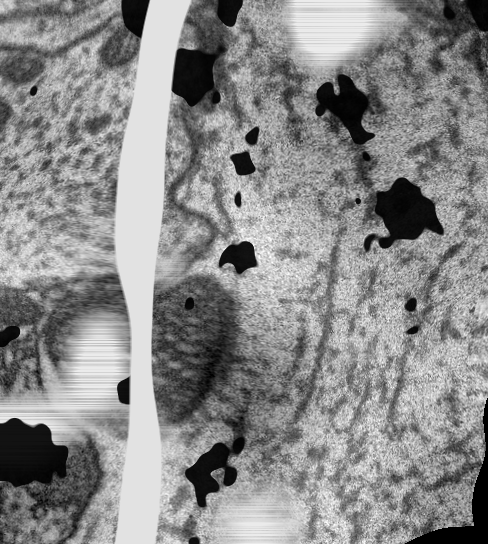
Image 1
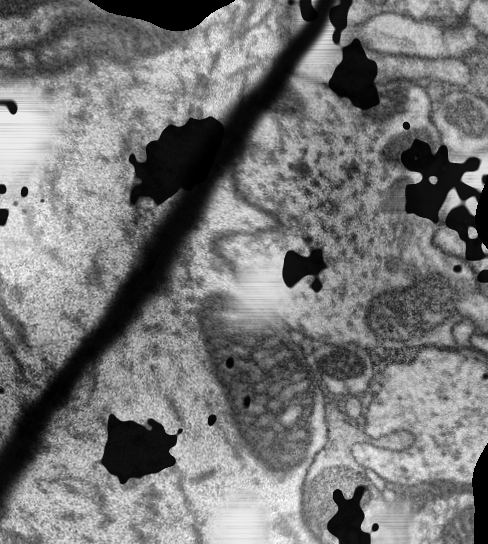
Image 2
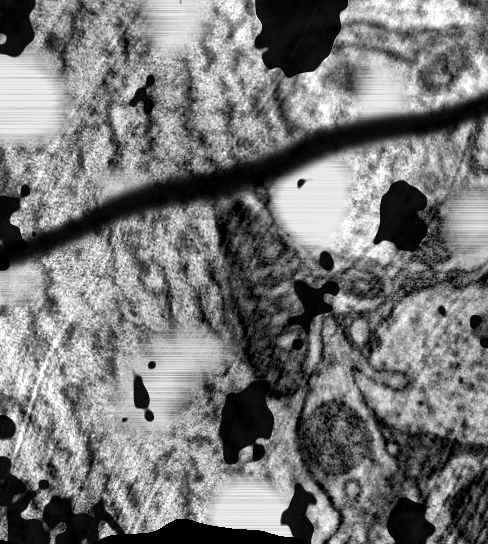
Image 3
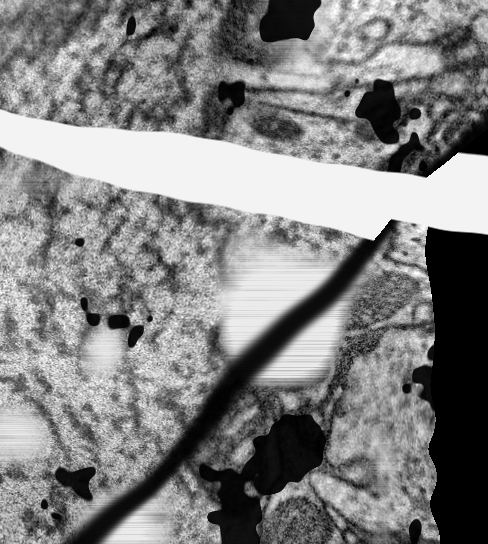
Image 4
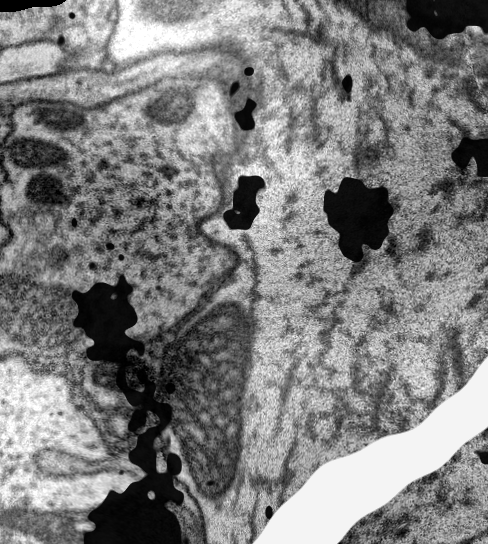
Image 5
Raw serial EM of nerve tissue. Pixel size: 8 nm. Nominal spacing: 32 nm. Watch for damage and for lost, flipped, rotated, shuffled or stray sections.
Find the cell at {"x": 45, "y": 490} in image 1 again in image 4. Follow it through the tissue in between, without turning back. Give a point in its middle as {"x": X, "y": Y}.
{"x": 295, "y": 531}

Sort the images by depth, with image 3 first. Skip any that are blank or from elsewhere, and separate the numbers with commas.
3, 4, 2, 5, 1

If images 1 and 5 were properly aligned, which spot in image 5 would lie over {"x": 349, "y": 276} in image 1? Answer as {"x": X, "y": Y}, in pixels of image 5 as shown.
{"x": 360, "y": 304}

